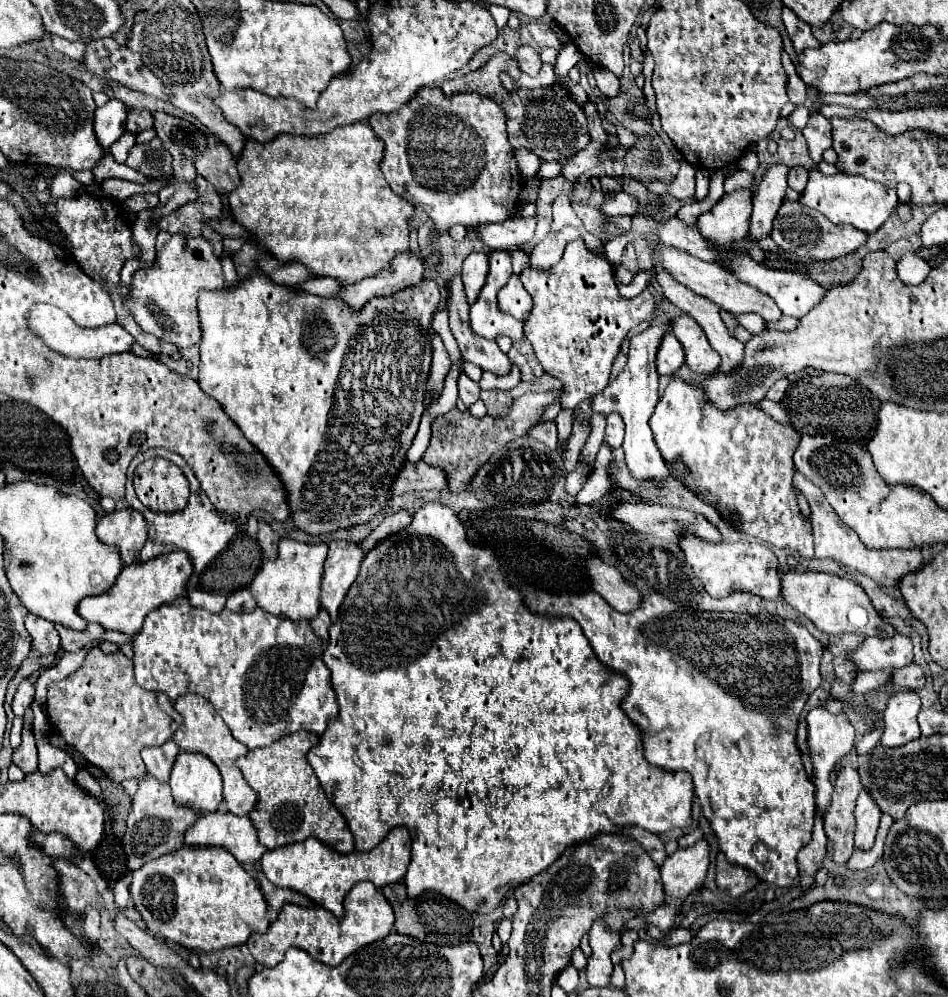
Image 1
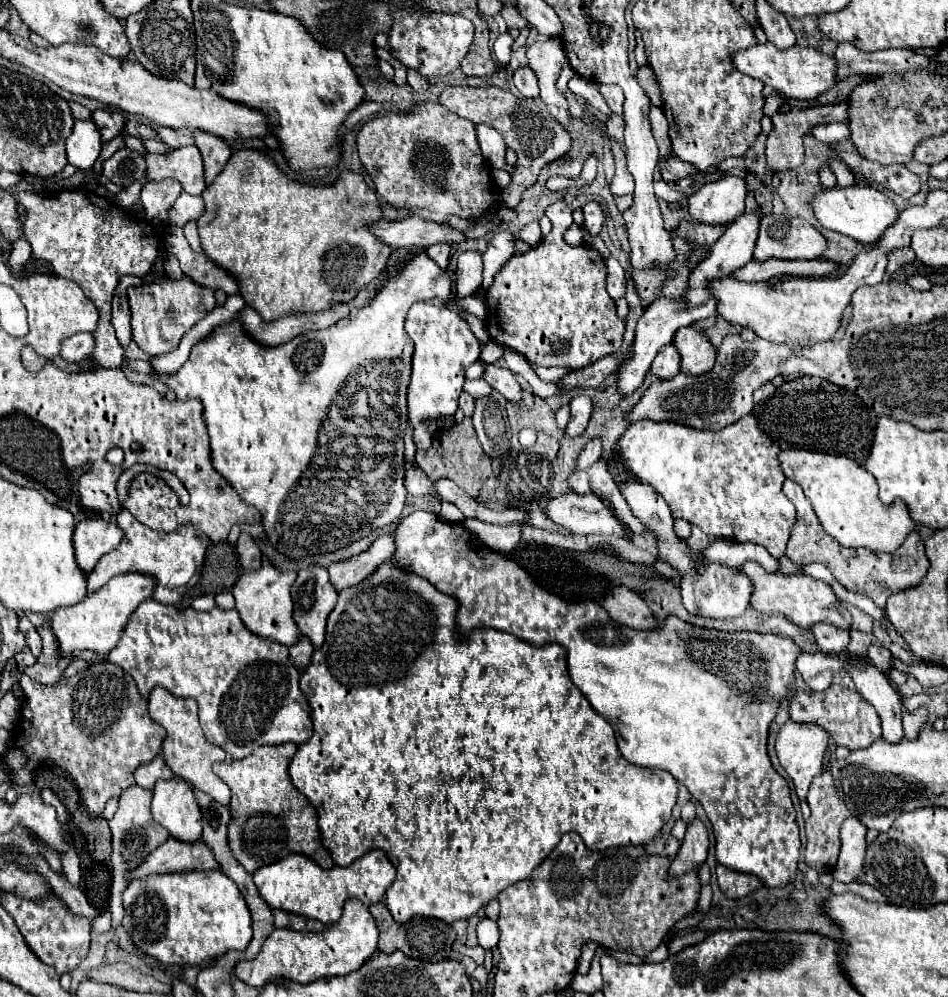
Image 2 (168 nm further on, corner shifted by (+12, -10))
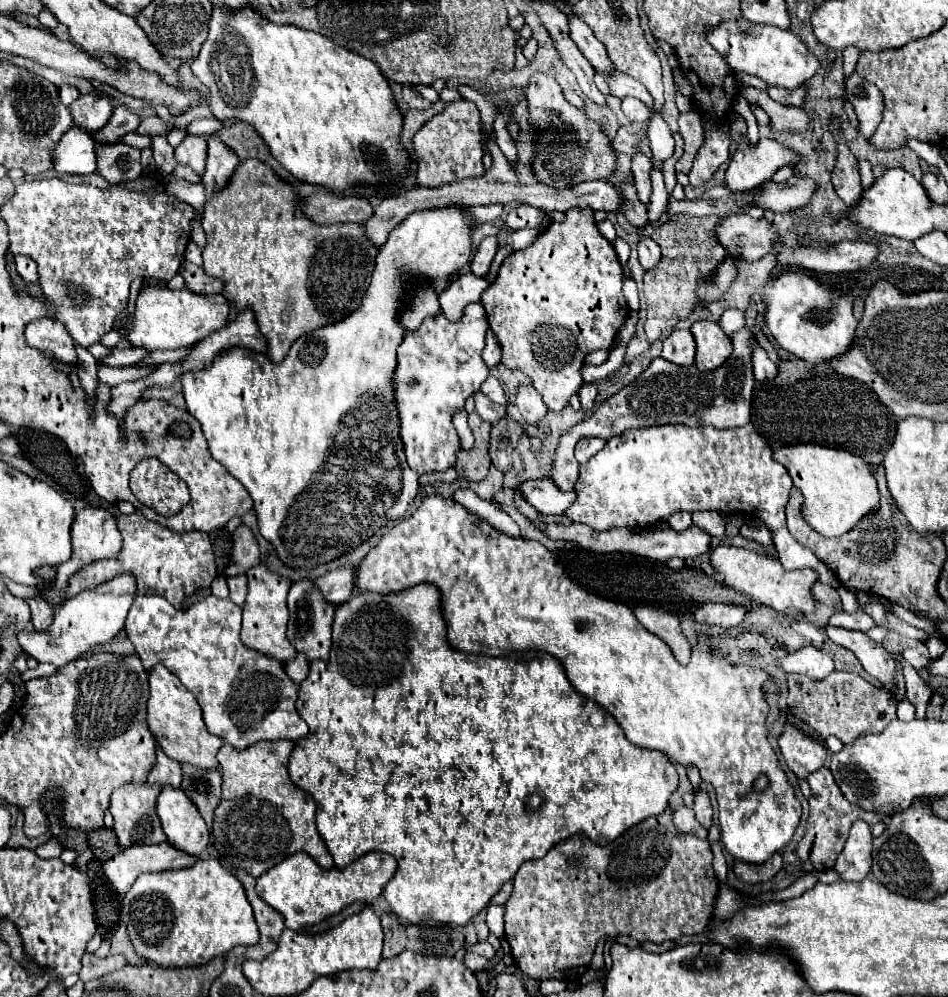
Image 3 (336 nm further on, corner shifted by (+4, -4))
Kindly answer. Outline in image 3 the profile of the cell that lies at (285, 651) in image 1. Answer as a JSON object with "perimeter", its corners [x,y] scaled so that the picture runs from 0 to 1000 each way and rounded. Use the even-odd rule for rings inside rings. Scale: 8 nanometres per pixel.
{"perimeter":[[[145,598],[132,624],[134,640],[140,644],[153,672],[161,670],[166,664],[172,664],[174,670],[182,674],[199,694],[206,696],[214,712],[218,732],[223,736],[233,738],[252,752],[275,742],[313,744],[322,740],[326,736],[326,730],[311,714],[313,688],[301,676],[299,666],[269,652],[258,650],[254,646],[252,632],[254,632],[254,610],[244,600],[233,602],[227,598],[208,604],[199,612],[185,612],[174,600],[168,598]]]}

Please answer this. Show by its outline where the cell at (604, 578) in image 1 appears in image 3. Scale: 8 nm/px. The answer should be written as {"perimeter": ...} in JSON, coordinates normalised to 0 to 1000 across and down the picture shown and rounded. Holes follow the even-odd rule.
{"perimeter":[[[672,608],[670,618],[685,634],[693,636],[710,652],[710,658],[714,660],[716,666],[727,664],[729,646],[720,638],[716,622],[710,616],[697,612],[697,610],[691,610],[691,608]]]}

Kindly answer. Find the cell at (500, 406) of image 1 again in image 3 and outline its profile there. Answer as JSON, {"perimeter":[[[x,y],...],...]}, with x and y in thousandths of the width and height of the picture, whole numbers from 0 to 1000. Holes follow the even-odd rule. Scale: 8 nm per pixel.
{"perimeter":[[[533,417],[531,421],[520,425],[516,457],[518,457],[520,467],[526,469],[528,473],[535,473],[539,469],[539,453],[545,447],[550,433],[552,433],[550,427],[543,425],[541,421],[537,421],[537,417]]]}

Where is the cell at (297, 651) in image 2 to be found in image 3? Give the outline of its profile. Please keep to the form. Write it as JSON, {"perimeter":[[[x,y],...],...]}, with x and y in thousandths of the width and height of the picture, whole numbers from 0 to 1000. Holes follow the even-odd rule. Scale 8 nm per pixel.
{"perimeter":[[[313,656],[307,664],[301,666],[301,672],[303,672],[303,678],[315,688],[326,676],[326,664],[324,664],[324,660],[320,656]]]}

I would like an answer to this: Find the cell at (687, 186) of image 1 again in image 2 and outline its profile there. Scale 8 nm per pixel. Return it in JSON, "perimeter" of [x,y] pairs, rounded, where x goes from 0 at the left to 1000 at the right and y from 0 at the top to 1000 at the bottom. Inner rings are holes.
{"perimeter":[[[647,142],[647,154],[649,154],[649,179],[645,183],[645,193],[647,195],[668,195],[666,175],[661,173],[657,150],[651,142]]]}

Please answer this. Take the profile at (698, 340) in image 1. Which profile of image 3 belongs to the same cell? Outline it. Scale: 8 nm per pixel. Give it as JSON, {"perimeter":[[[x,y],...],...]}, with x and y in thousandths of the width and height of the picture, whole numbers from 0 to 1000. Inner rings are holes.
{"perimeter":[[[748,321],[731,323],[729,333],[735,343],[733,367],[739,373],[756,371],[771,357],[773,351],[771,339],[758,329],[756,323],[748,323]]]}

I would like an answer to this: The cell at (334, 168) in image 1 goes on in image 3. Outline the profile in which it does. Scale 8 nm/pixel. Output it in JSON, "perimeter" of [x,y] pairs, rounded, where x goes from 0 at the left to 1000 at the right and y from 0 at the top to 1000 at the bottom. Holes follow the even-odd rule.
{"perimeter":[[[258,160],[250,166],[242,187],[229,195],[225,195],[220,199],[220,203],[216,203],[216,209],[214,209],[214,231],[218,235],[218,247],[214,249],[214,271],[218,273],[218,277],[225,277],[225,279],[231,279],[235,281],[235,299],[239,301],[239,305],[248,311],[248,313],[256,313],[256,311],[265,311],[269,315],[269,323],[273,327],[273,331],[277,333],[280,341],[282,341],[282,357],[286,357],[286,361],[290,365],[294,365],[307,345],[320,337],[320,335],[326,335],[334,329],[341,329],[341,327],[347,327],[347,325],[353,325],[362,319],[366,319],[370,313],[377,311],[389,283],[391,283],[391,275],[393,275],[393,267],[396,267],[396,257],[400,253],[398,247],[393,247],[387,237],[385,237],[385,231],[379,227],[379,225],[345,225],[345,227],[339,227],[339,225],[330,225],[324,217],[320,217],[320,213],[315,211],[315,203],[311,199],[311,195],[307,193],[309,189],[299,183],[296,179],[292,179],[288,175],[288,171],[284,166],[280,166],[277,162],[273,160]]]}

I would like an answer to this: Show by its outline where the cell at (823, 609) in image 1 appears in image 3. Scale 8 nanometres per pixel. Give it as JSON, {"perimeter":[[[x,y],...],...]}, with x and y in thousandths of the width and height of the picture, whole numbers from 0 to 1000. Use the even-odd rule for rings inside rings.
{"perimeter":[[[756,548],[750,558],[750,568],[763,578],[763,584],[771,588],[777,594],[784,594],[792,598],[796,604],[811,608],[826,616],[851,616],[860,610],[855,600],[855,588],[862,582],[860,572],[847,570],[847,572],[826,572],[822,562],[813,562],[811,558],[803,558],[788,550],[773,550],[773,548]]]}

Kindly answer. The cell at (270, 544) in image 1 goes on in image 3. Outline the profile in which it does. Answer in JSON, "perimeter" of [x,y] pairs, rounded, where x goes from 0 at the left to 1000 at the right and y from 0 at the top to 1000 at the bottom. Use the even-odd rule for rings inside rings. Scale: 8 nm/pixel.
{"perimeter":[[[252,528],[246,534],[246,550],[244,550],[244,564],[237,568],[237,578],[258,576],[263,570],[273,566],[273,546],[261,528]]]}

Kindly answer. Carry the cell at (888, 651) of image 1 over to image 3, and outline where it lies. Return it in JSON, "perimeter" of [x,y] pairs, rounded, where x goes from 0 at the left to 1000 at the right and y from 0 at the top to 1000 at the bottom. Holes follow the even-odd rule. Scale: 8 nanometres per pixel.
{"perimeter":[[[841,652],[820,662],[820,668],[828,674],[841,674],[855,680],[870,680],[879,674],[879,662],[866,652]]]}

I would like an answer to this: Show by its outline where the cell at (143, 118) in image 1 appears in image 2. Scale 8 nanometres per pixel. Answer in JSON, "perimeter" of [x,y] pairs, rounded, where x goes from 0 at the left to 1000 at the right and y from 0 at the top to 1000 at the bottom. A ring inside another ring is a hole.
{"perimeter":[[[100,110],[98,112],[98,122],[107,130],[107,138],[111,142],[126,136],[132,128],[132,118],[126,110]]]}

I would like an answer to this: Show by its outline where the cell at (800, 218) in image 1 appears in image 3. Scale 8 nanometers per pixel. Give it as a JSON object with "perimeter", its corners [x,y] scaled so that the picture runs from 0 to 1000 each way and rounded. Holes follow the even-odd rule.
{"perimeter":[[[771,215],[758,223],[754,229],[754,239],[767,251],[767,255],[780,255],[782,261],[801,261],[820,241],[820,231],[815,225],[794,221],[790,217]]]}

